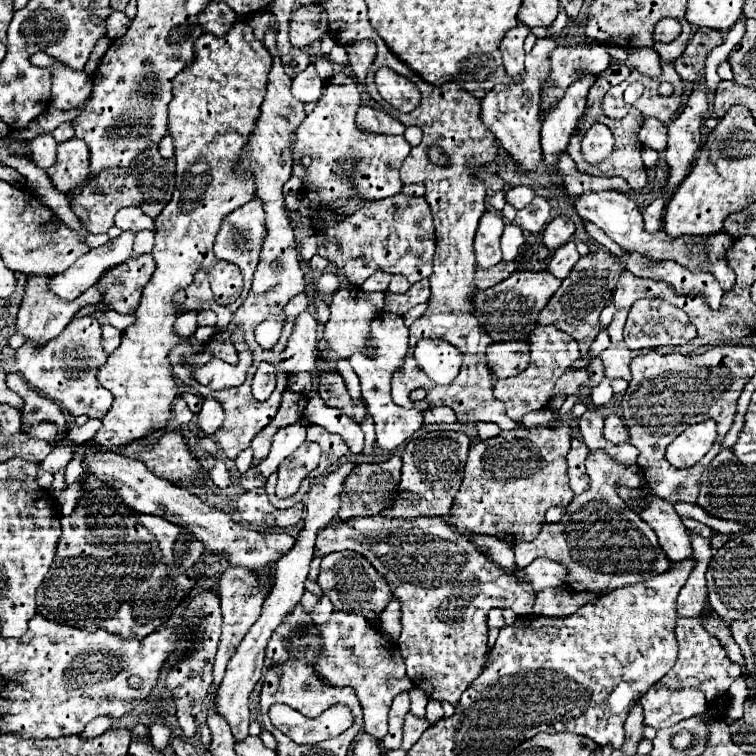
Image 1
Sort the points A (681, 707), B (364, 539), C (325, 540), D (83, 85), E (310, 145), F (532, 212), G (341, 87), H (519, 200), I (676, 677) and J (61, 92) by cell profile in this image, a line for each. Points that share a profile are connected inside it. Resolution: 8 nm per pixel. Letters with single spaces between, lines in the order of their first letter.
A
B C
D J
E G
F
H
I

